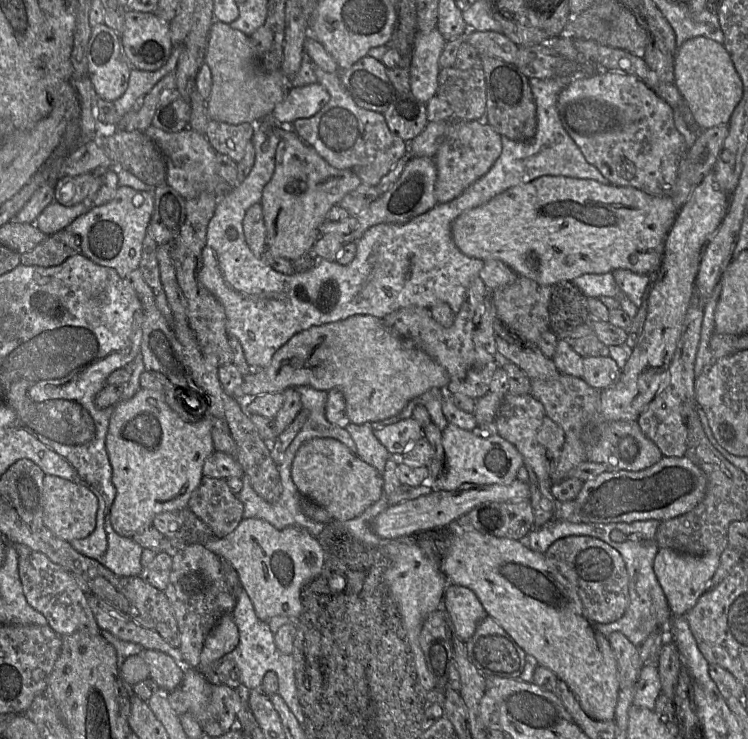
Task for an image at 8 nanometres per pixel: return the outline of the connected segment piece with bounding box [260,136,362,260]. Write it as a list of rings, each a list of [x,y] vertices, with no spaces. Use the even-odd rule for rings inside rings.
[[[299,136],[281,140],[275,154],[275,171],[264,187],[260,201],[267,249],[288,260],[312,253],[318,229],[326,221],[329,210],[360,184],[362,182],[354,172],[334,168]]]

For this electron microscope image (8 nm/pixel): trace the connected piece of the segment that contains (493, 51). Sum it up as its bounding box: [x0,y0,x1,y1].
[465,31,518,63]

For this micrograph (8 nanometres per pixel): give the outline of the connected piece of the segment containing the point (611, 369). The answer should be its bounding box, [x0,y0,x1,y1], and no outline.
[582,357,621,391]

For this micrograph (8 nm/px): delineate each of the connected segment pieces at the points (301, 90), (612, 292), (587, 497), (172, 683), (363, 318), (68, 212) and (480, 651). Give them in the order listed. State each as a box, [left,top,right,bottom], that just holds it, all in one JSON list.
[[273,83,330,125],[572,272,638,318],[555,456,706,523],[138,649,184,693],[241,314,450,424],[33,196,93,236],[465,615,527,679]]

